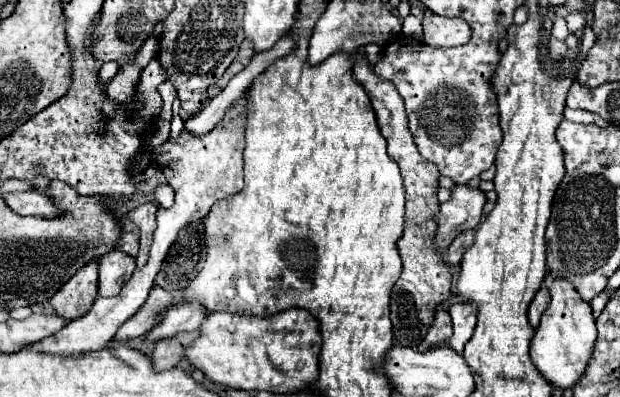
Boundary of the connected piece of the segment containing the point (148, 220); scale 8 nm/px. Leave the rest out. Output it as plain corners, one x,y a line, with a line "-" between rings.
143,203
137,209
129,211
129,219
137,225
137,229
141,231
141,247
139,247
139,255
135,257
137,267
143,267
147,261
147,251
151,245
151,237
155,231
155,213
157,213
159,205
157,203

